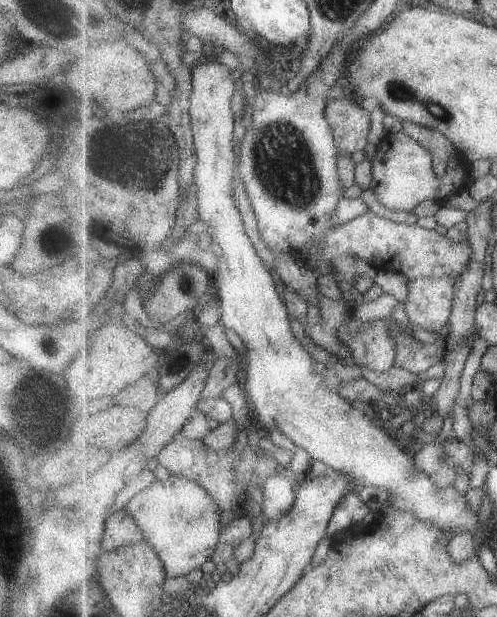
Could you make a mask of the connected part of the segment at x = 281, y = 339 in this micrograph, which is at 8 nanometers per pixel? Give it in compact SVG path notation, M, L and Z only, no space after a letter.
M203 57L193 69L191 113L199 156L199 163L195 170L197 200L194 216L196 220L202 220L209 226L205 234L211 236L213 241L211 250L213 256L216 254L219 260L219 266L213 276L223 312L221 323L237 332L249 353L249 364L243 384L251 400L256 422L260 422L266 430L268 426L279 428L282 434L285 434L294 444L305 448L311 454L312 460L324 462L329 471L350 475L361 487L387 488L391 494L387 501L388 507L394 505L396 508L413 512L444 529L445 532L454 531L455 534L462 531L476 532L480 524L480 516L468 505L465 494L460 494L454 485L440 487L436 476L424 473L421 468L416 471L414 459L410 454L406 454L406 450L402 450L398 443L396 444L394 434L384 429L383 424L378 424L364 410L354 406L353 399L346 399L328 387L325 384L325 370L321 373L314 372L314 361L323 360L322 355L314 351L306 340L298 341L294 336L290 326L290 314L286 304L280 298L273 272L260 256L254 239L249 235L244 215L234 196L234 179L239 168L239 144L235 140L236 121L233 109L237 75L220 60L210 62Z

